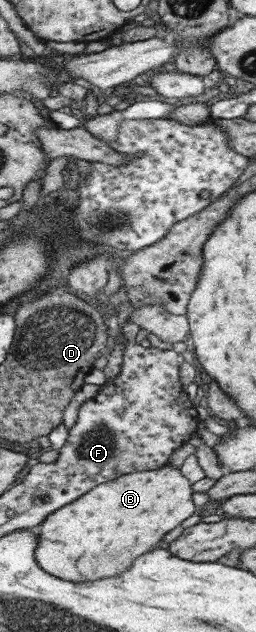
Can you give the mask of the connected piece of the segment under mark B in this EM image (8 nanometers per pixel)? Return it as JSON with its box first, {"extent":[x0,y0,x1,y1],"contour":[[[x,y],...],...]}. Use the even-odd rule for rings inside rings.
{"extent":[36,466,196,583],"contour":[[[169,466],[127,473],[97,486],[70,507],[62,507],[56,515],[51,514],[42,522],[39,549],[36,550],[40,567],[72,583],[124,573],[131,566],[128,563],[162,546],[161,540],[167,532],[196,513],[192,487],[179,469]]]}

